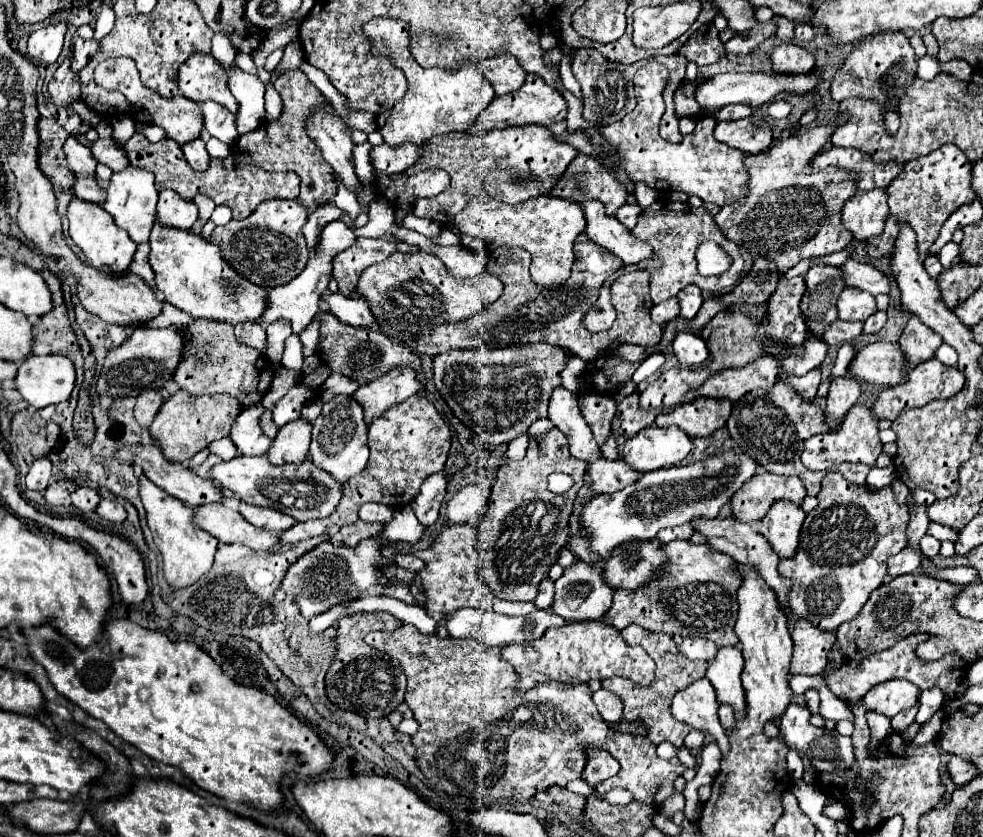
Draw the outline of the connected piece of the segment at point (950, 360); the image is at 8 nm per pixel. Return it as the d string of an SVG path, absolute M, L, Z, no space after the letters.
M941 344L937 348L937 352L935 352L935 358L941 360L943 364L947 364L947 366L955 366L957 364L957 352L949 344Z

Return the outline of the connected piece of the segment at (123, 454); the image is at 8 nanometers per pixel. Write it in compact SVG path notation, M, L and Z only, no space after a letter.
M129 446L129 448L123 448L119 450L117 454L119 460L123 462L131 462L131 464L137 464L143 468L145 476L157 484L159 488L163 488L167 494L179 498L181 502L185 502L187 506L191 508L199 508L203 504L211 504L211 502L221 502L223 500L223 490L219 486L215 486L209 478L201 478L197 476L193 470L185 468L181 462L171 462L163 456L163 452L155 446Z

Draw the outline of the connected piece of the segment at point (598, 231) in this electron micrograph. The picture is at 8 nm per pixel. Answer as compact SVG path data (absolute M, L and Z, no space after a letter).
M587 200L581 204L581 208L587 218L585 234L599 246L619 256L625 266L653 258L651 246L645 246L645 242L637 240L617 218L607 216L601 202Z

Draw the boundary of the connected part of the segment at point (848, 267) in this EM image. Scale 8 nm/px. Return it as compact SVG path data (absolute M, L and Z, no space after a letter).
M851 258L841 266L841 270L843 270L843 278L845 278L847 286L867 290L873 296L889 294L889 290L891 290L889 278L871 264L863 264L863 262L857 262Z

